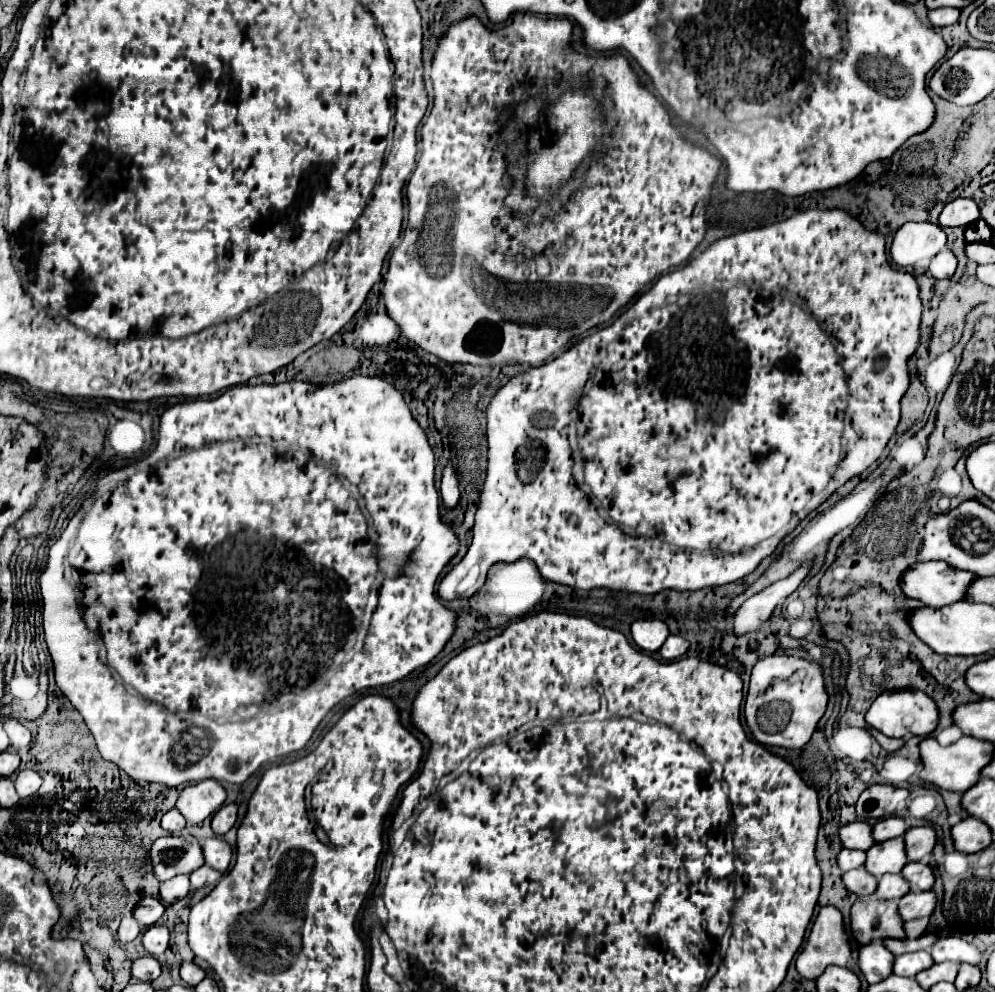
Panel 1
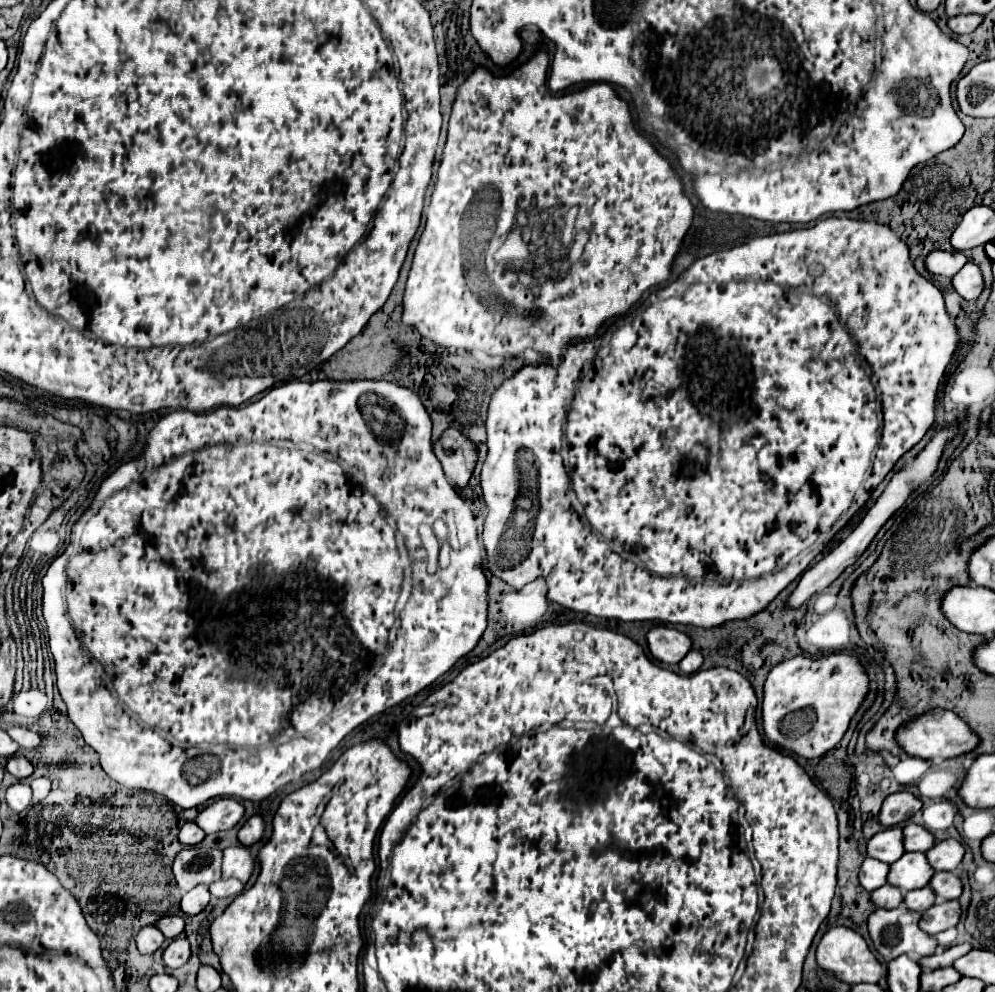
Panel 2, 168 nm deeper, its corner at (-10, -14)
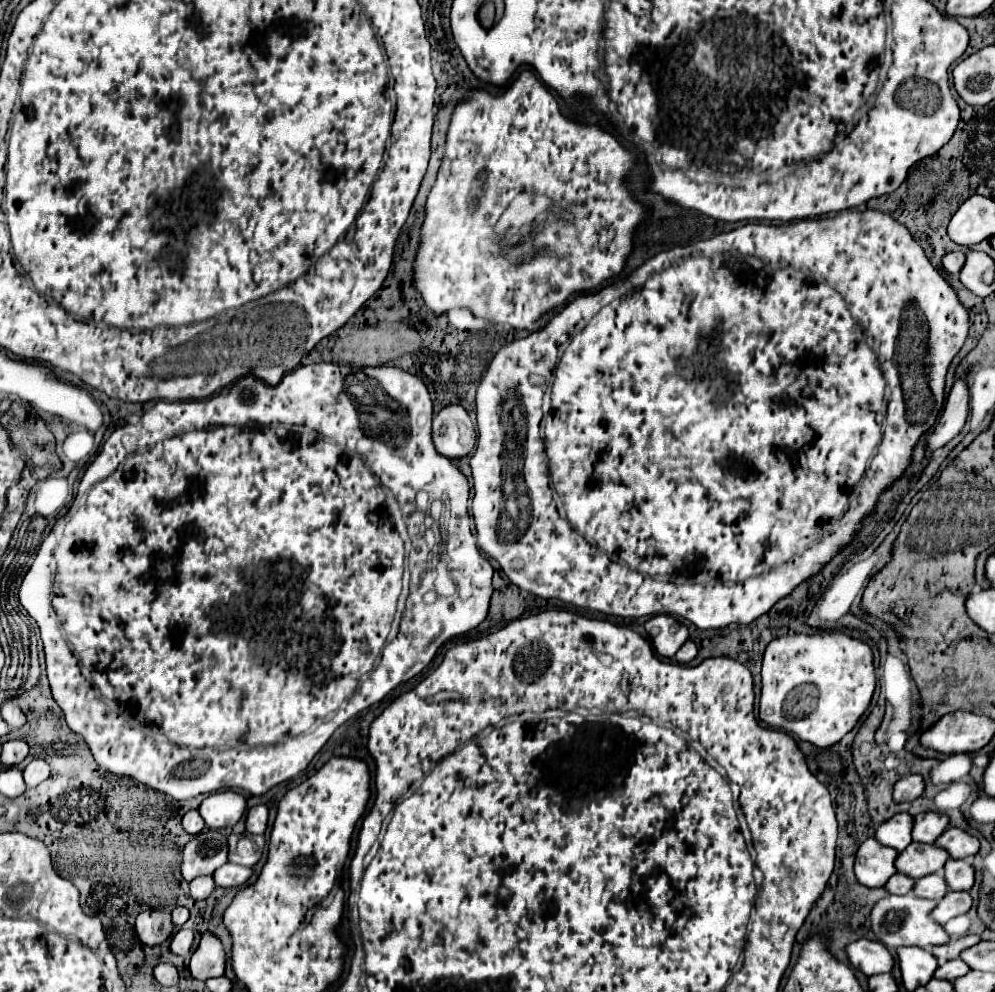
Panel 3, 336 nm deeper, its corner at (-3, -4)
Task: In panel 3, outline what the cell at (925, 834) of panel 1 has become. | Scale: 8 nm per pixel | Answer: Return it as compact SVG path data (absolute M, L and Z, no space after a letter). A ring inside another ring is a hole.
M955 827L945 829L945 831L937 837L935 845L941 847L941 849L945 849L951 859L973 857L973 855L979 851L979 839L973 837L973 835L969 835L969 833L963 831L963 829L955 829Z

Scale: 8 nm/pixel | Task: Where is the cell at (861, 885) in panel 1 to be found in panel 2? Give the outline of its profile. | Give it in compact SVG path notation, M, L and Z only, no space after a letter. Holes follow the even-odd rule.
M884 885L876 891L872 891L872 901L878 905L878 907L884 907L884 909L894 909L898 907L904 897L902 897L902 891L894 885Z

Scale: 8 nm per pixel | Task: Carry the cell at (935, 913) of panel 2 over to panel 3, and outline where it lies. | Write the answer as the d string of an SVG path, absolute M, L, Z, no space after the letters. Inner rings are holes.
M947 891L945 897L937 903L937 907L931 911L931 917L939 925L943 925L961 913L967 913L969 909L971 909L969 891Z

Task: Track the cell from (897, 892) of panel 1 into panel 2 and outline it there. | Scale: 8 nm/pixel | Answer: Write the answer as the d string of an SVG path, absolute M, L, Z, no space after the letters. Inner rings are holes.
M922 887L922 889L906 893L904 903L912 911L926 911L936 903L936 897L934 897L934 891L930 887Z

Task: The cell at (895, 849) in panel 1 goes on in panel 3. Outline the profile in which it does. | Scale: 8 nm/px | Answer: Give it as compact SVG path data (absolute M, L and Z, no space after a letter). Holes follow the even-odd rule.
M911 843L905 851L901 851L895 859L897 873L903 873L911 879L921 879L925 875L931 875L935 871L941 871L947 861L945 849L939 849L935 845L923 845L923 843Z

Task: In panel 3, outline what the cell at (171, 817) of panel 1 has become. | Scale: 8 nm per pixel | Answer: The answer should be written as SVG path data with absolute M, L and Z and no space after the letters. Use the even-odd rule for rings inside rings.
M187 811L187 813L183 815L181 825L183 825L183 829L185 829L187 833L197 835L197 833L201 833L201 829L203 829L203 819L201 819L199 811Z

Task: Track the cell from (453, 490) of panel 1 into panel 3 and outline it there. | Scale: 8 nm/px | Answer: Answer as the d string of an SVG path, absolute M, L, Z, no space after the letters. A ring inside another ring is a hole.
M449 405L435 415L431 439L439 455L459 459L475 449L477 433L467 411L461 405Z

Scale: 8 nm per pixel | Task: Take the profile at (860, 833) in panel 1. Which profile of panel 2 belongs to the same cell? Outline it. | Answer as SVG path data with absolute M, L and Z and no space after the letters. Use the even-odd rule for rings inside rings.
M898 825L876 833L868 841L868 857L874 857L878 861L894 863L904 853L906 853L906 849L902 847L902 827L898 827Z

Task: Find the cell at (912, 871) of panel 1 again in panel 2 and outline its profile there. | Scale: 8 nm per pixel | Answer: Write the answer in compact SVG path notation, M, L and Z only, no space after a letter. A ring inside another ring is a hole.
M942 871L934 873L930 887L942 899L958 899L962 895L962 881L954 873L942 873Z

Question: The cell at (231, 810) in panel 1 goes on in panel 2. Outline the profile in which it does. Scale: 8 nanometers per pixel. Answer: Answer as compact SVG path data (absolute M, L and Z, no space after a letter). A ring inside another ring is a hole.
M252 815L252 817L244 823L244 827L240 829L238 839L240 839L242 845L248 847L248 845L258 843L258 841L262 839L262 835L264 835L264 819L262 819L260 815Z

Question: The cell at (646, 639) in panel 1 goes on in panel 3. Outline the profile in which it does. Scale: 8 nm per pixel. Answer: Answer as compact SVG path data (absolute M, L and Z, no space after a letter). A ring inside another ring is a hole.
M655 615L645 623L645 631L661 657L675 657L681 645L687 641L689 631L669 615Z

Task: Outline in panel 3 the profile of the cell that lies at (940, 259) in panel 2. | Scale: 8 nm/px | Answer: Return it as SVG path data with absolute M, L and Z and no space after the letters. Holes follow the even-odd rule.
M953 251L953 253L943 255L943 267L949 273L959 273L959 269L963 267L963 261L965 261L965 253L963 251Z

